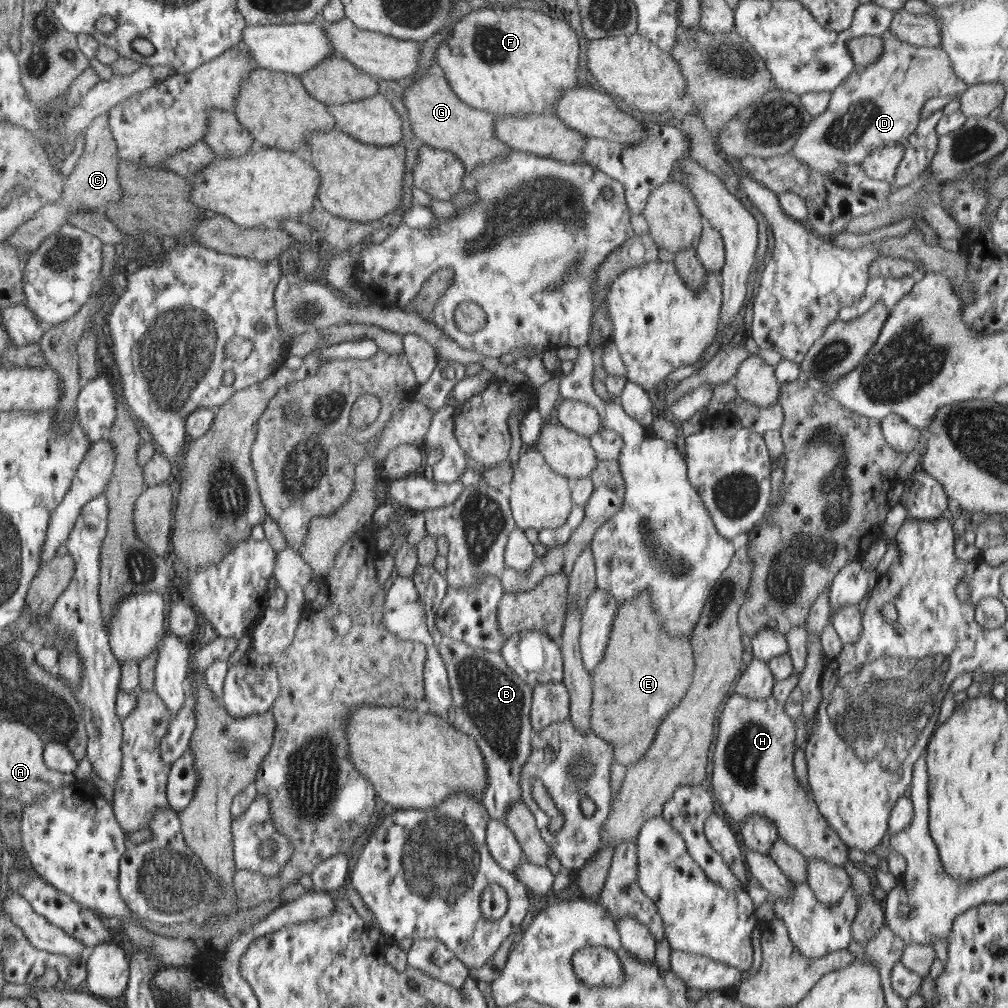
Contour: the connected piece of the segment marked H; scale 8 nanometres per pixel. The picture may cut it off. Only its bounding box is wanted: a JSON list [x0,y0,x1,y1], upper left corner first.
[709,692,850,866]

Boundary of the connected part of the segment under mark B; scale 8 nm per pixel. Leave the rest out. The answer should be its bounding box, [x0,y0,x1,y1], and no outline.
[411,564,533,820]

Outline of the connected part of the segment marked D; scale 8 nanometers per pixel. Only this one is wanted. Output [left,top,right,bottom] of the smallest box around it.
[792,29,968,173]

